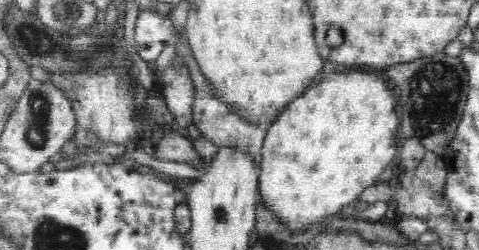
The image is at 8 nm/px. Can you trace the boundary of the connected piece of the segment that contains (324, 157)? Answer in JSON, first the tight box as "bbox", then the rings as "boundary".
{"bbox":[257,71,399,234],"boundary":[[[335,71],[328,80],[313,84],[296,97],[278,115],[273,125],[266,128],[257,189],[261,202],[268,212],[278,216],[280,224],[296,234],[320,226],[325,217],[353,205],[364,190],[376,184],[388,164],[396,165],[399,146],[394,132],[398,132],[398,118],[392,110],[394,98],[388,81],[387,76],[378,72],[338,74]]]}

